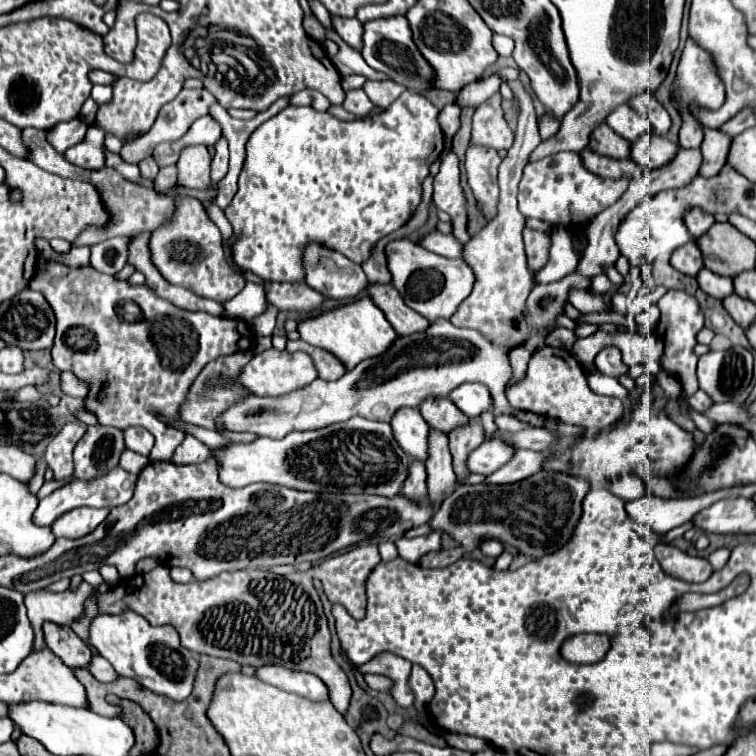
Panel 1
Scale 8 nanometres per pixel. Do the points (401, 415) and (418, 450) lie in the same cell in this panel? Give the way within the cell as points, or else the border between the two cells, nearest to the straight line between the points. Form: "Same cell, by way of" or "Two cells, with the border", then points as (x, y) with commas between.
Same cell, by way of (416, 448)

